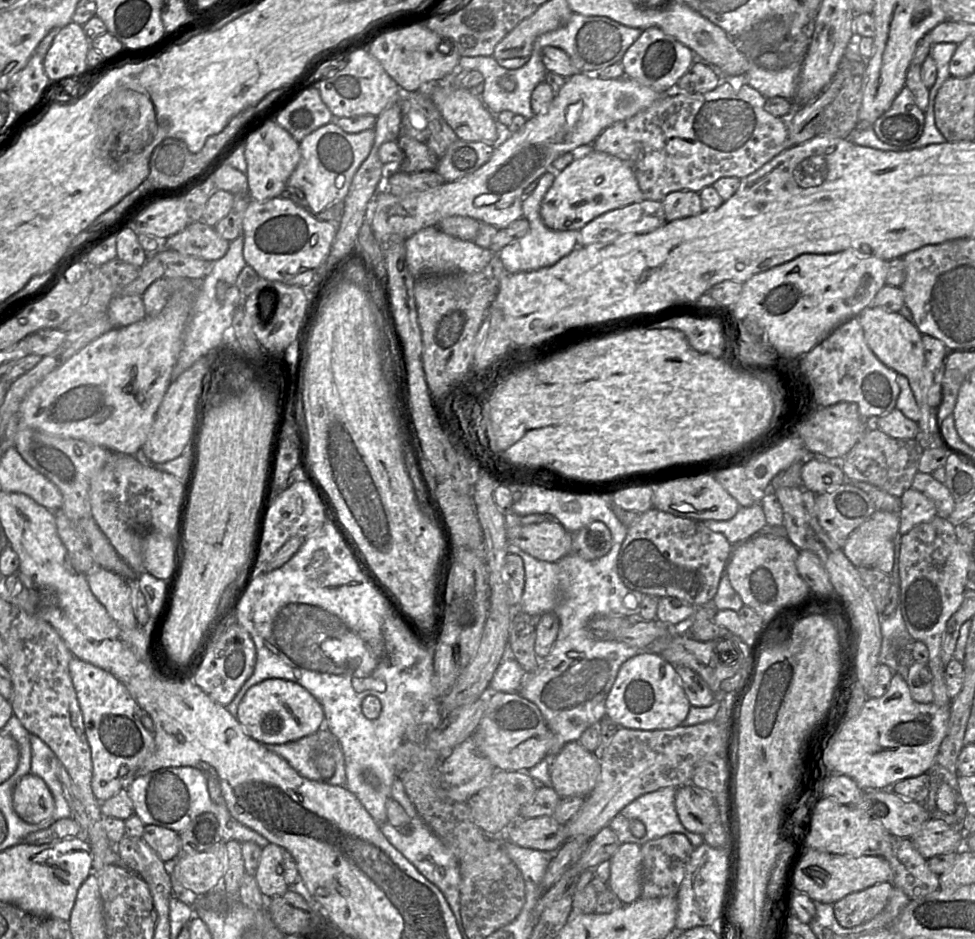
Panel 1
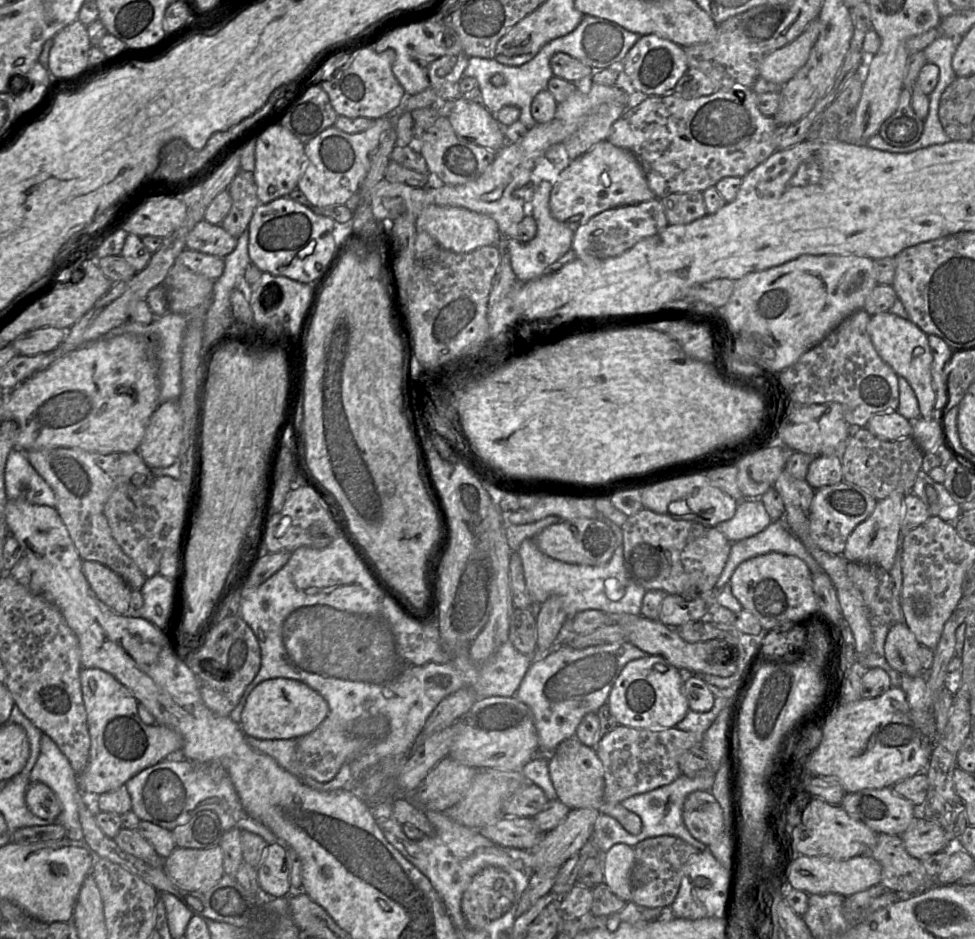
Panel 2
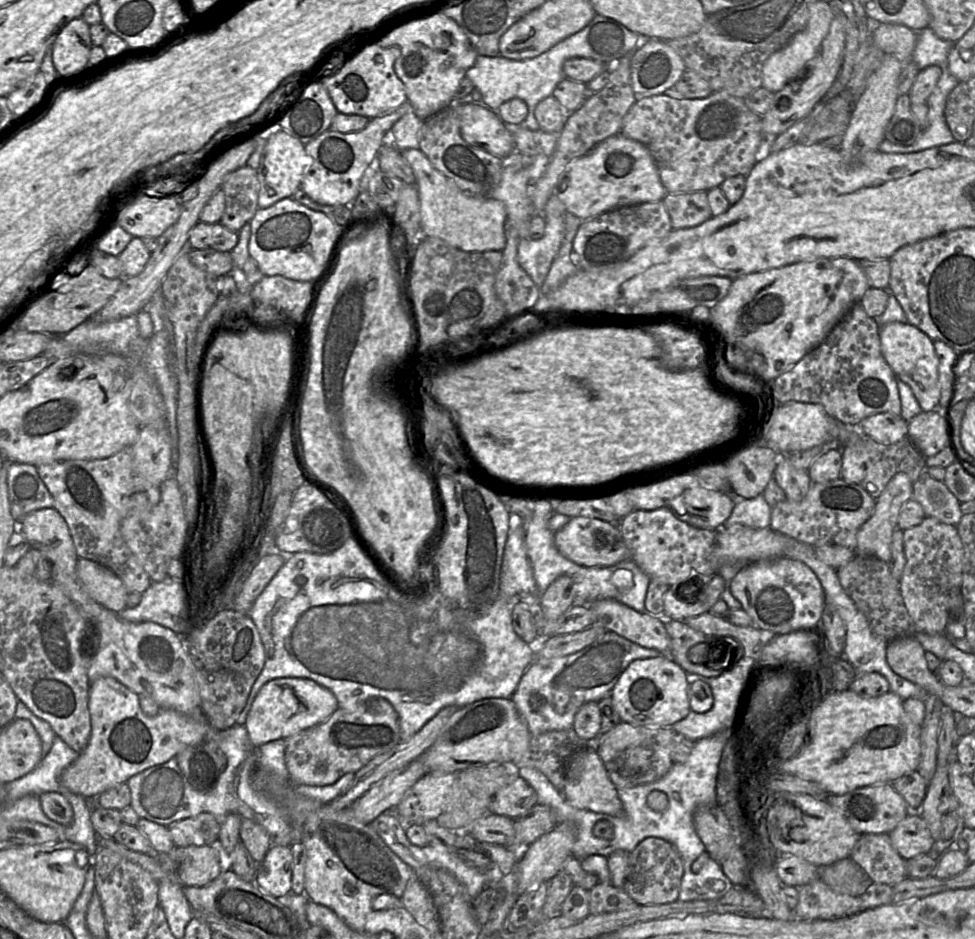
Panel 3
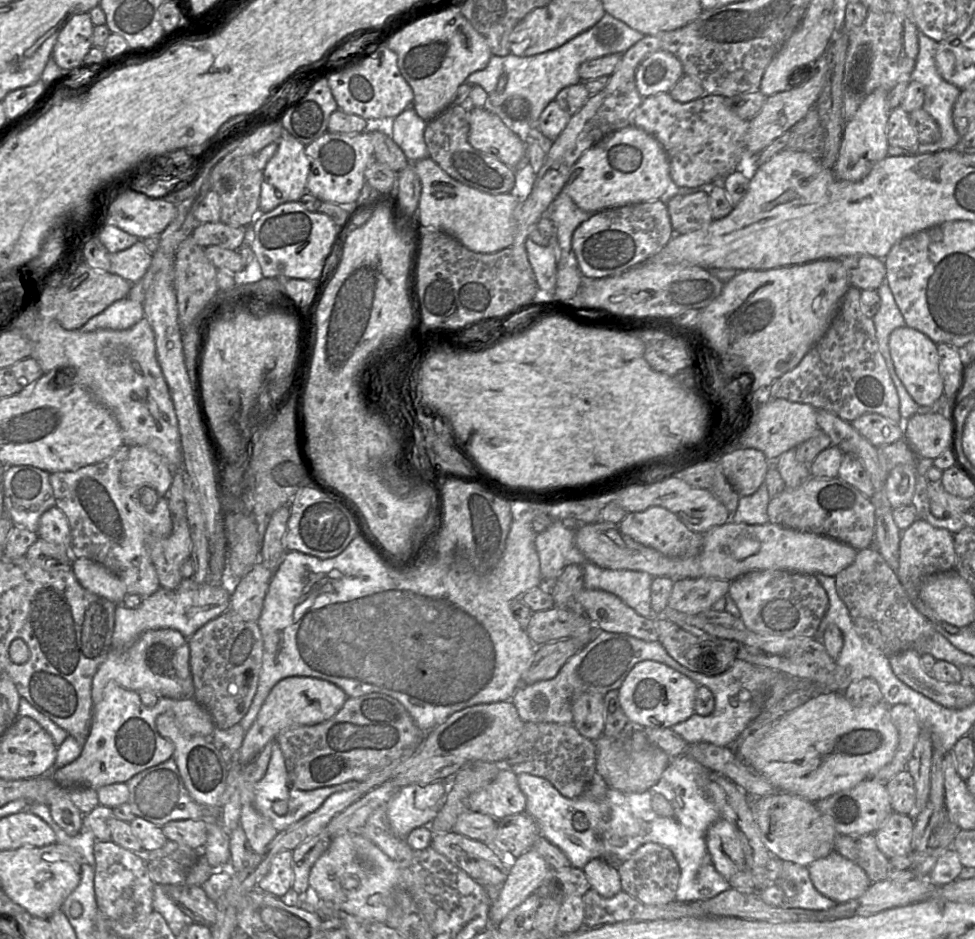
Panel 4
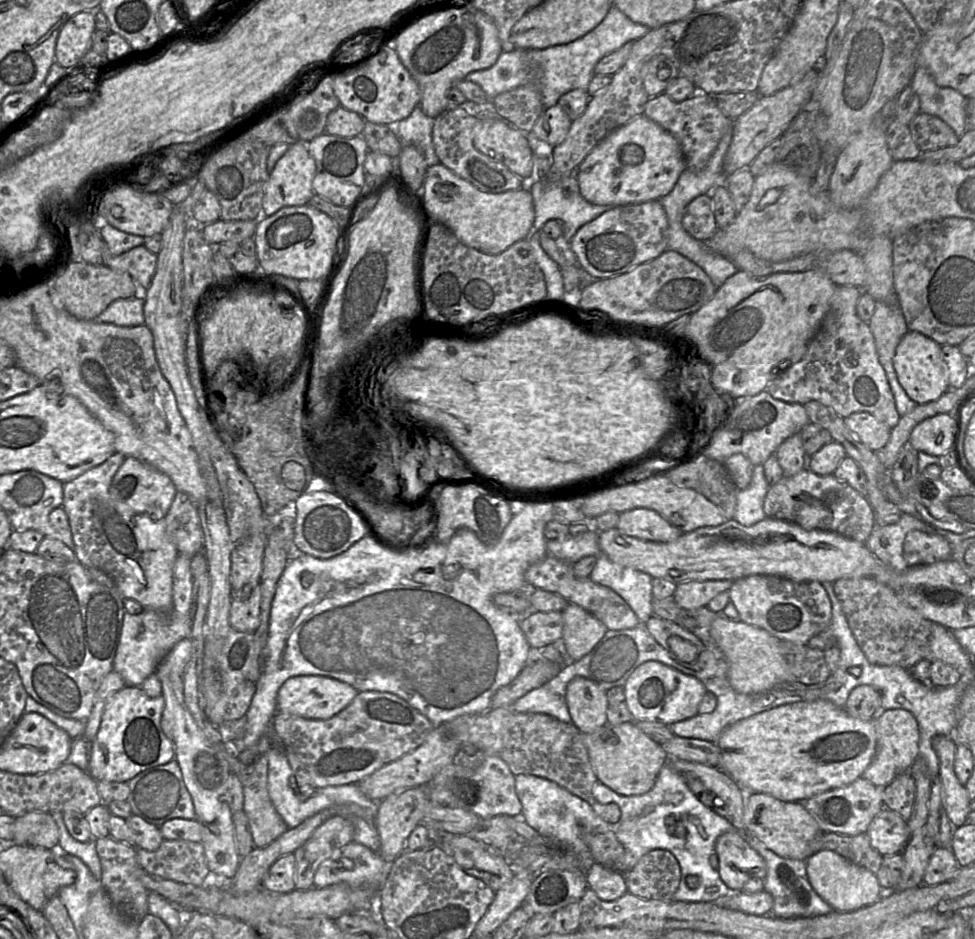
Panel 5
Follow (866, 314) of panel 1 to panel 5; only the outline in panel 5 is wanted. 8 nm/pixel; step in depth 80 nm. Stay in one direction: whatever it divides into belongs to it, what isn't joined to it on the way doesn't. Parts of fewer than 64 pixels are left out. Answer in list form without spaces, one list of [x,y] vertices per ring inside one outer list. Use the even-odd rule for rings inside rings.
[[[908,331],[902,337],[896,347],[893,364],[899,383],[919,405],[939,399],[949,389],[948,368],[942,356],[941,345],[917,331]]]

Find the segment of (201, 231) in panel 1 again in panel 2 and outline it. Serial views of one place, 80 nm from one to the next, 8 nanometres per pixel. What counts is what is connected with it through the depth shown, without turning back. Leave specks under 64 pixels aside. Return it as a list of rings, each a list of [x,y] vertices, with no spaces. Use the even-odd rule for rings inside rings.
[[[205,220],[199,221],[186,236],[186,248],[225,257],[237,245],[237,239],[226,232],[220,224],[213,225]]]

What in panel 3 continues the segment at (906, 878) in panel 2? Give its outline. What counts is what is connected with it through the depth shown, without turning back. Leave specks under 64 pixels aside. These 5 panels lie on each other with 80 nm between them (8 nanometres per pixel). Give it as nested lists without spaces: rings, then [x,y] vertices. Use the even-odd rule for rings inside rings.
[[[888,834],[860,835],[849,858],[863,869],[871,883],[895,885],[908,877],[906,860],[894,849]]]

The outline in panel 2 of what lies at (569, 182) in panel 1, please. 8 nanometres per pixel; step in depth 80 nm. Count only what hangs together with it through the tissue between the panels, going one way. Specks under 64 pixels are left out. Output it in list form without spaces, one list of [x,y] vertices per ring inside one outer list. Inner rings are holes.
[[[603,141],[571,161],[560,172],[551,190],[549,207],[556,220],[571,227],[578,227],[603,211],[655,198],[635,155],[608,141]]]

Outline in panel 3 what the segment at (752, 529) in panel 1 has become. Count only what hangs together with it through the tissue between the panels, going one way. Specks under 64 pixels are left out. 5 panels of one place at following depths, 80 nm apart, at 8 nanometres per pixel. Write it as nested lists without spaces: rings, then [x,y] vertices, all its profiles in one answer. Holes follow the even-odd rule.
[[[762,494],[751,499],[734,497],[734,501],[734,509],[722,528],[734,524],[742,524],[755,529],[770,527],[771,507]]]

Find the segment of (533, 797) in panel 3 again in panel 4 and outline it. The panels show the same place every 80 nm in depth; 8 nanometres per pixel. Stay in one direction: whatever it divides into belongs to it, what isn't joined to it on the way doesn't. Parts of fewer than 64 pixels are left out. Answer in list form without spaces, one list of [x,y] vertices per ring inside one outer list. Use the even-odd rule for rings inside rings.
[[[500,766],[496,777],[488,785],[470,795],[467,808],[469,811],[486,814],[499,820],[526,811],[526,797],[519,787],[517,775]]]

